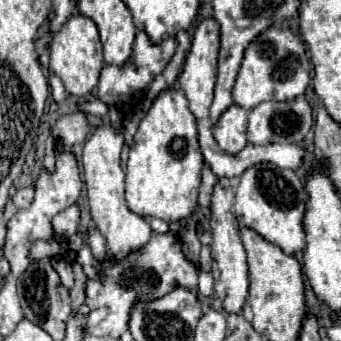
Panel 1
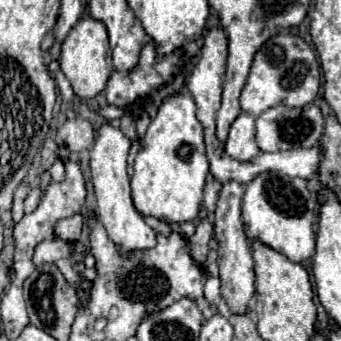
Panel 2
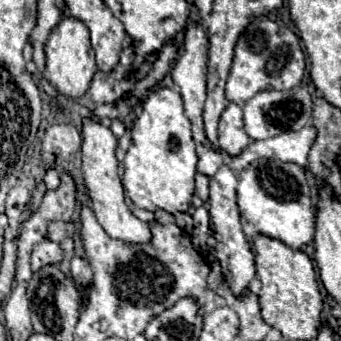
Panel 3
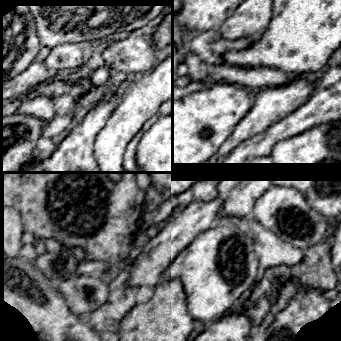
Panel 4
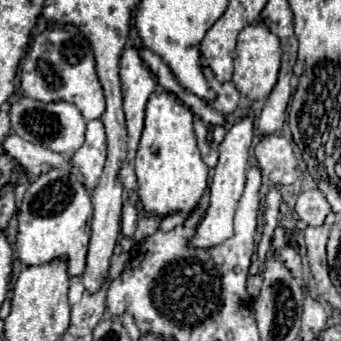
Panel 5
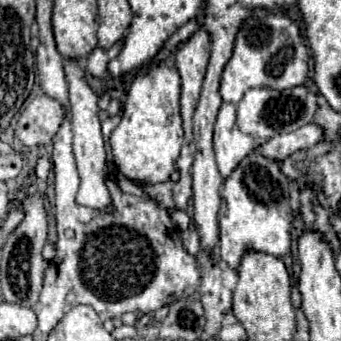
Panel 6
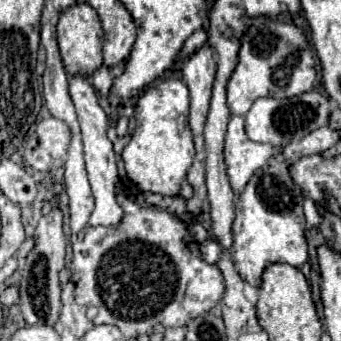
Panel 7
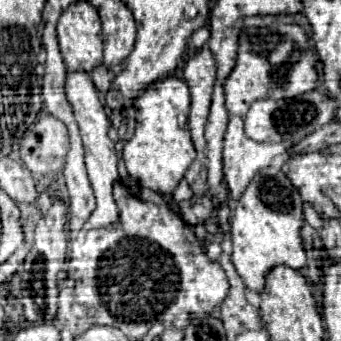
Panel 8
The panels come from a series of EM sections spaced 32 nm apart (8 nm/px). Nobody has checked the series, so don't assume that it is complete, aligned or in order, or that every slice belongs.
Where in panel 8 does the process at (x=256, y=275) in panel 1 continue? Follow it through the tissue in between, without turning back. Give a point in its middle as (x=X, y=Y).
(x=289, y=312)

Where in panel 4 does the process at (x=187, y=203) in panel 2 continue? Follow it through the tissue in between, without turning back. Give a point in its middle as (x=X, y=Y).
(x=178, y=137)

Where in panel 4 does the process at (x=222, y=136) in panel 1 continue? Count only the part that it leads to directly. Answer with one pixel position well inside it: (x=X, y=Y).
(x=240, y=202)

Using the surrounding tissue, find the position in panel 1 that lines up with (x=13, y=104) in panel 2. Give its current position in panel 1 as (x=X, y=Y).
(x=5, y=100)

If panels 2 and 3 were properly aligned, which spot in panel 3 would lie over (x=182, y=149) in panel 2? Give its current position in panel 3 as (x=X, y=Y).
(x=172, y=143)

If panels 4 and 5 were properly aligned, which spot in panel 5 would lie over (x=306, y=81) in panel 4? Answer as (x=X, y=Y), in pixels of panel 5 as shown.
(x=135, y=42)

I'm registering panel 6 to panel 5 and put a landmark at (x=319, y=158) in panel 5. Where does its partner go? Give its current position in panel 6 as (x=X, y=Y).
(x=1, y=114)

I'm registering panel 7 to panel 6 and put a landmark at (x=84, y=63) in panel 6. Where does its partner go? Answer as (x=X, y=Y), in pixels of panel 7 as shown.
(x=91, y=82)

